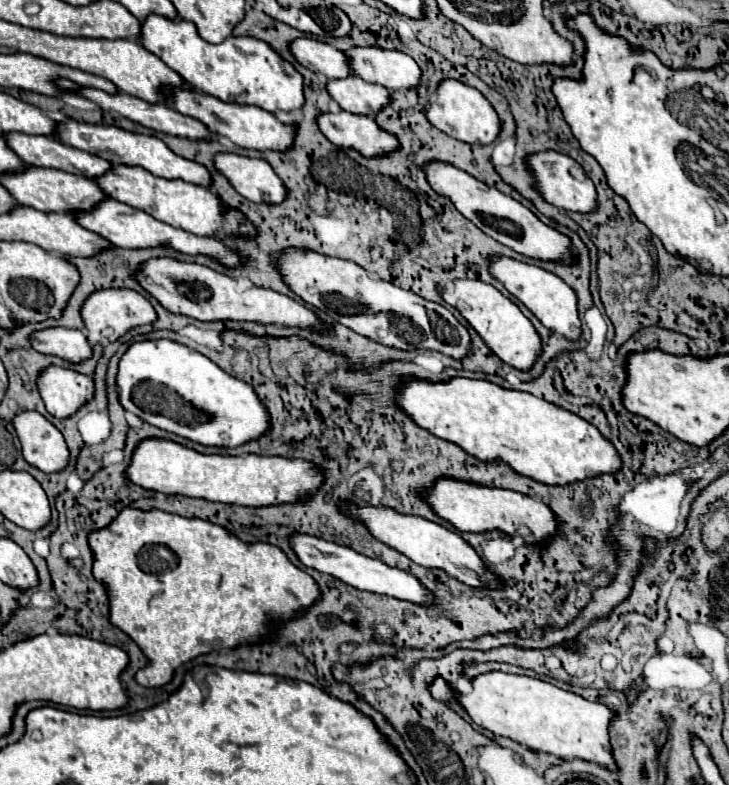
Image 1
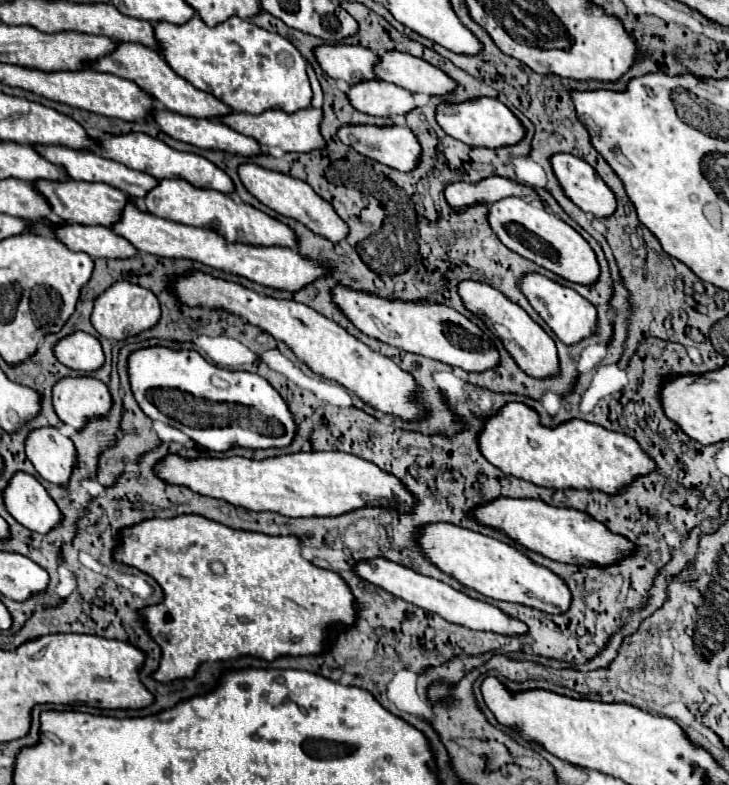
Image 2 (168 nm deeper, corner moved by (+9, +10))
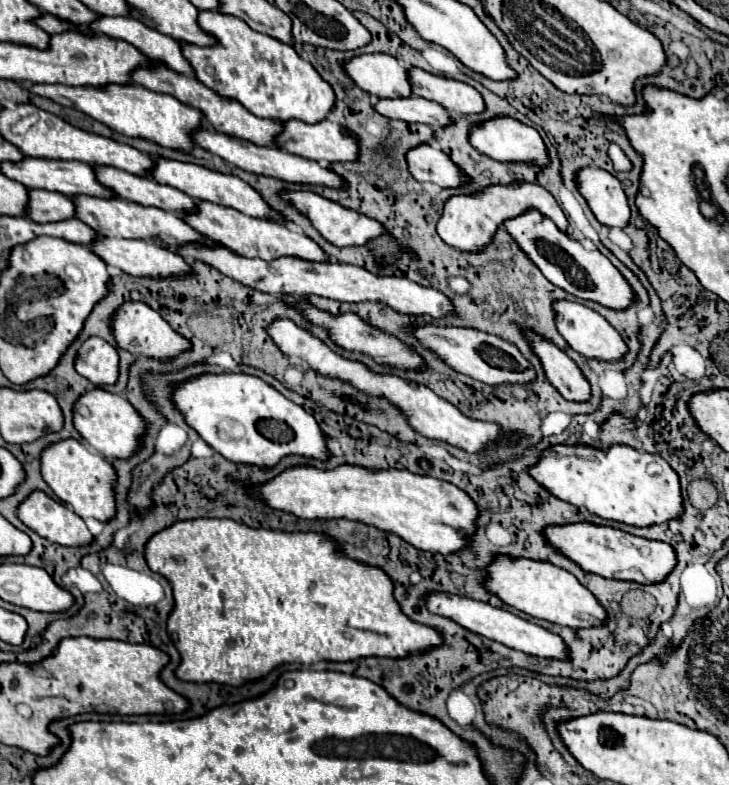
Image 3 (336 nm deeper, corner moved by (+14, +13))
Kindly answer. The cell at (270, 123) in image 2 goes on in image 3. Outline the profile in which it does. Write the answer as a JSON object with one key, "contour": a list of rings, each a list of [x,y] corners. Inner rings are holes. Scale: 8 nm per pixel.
{"contour":[[[296,120],[284,122],[284,132],[280,134],[276,142],[280,148],[288,152],[308,158],[308,160],[316,160],[324,166],[334,164],[334,162],[356,162],[360,154],[358,138],[350,130],[344,130],[344,126],[340,126],[338,122],[330,122],[330,120],[324,120],[318,124],[306,124],[306,122],[296,122]]]}

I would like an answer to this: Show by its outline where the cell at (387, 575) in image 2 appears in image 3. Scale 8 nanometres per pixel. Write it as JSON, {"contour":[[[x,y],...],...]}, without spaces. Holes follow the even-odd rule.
{"contour":[[[430,594],[428,596],[428,610],[458,622],[460,626],[464,626],[466,630],[470,630],[474,634],[480,634],[480,636],[490,638],[494,642],[500,642],[508,648],[520,650],[528,656],[552,658],[552,660],[570,660],[570,650],[558,634],[552,634],[552,632],[544,630],[542,626],[536,626],[528,620],[522,620],[520,616],[514,616],[502,608],[492,608],[486,602],[478,602],[478,600],[462,598],[462,596],[454,596],[454,594]]]}

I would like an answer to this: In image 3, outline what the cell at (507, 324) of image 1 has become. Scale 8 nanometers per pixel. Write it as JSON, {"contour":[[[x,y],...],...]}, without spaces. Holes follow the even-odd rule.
{"contour":[[[528,330],[526,334],[530,336],[532,346],[534,346],[536,354],[540,356],[540,360],[544,364],[544,372],[546,372],[548,380],[556,386],[556,390],[566,400],[572,400],[572,402],[586,402],[586,400],[590,400],[590,396],[592,396],[590,382],[582,374],[578,364],[574,360],[570,360],[550,340],[542,338],[540,334],[536,334],[532,330]]]}

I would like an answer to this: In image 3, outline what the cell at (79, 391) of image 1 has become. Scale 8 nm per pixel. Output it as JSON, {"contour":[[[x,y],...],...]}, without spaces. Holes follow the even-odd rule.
{"contour":[[[102,388],[88,390],[80,396],[74,408],[74,426],[80,432],[80,436],[104,458],[116,460],[116,458],[130,458],[138,452],[142,446],[142,438],[146,434],[146,420],[138,414],[138,410],[122,396],[112,394]]]}

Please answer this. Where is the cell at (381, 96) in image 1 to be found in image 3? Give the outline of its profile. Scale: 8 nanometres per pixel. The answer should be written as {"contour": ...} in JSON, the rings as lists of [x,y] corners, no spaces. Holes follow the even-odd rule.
{"contour":[[[412,96],[412,98],[396,98],[396,100],[380,100],[374,104],[374,108],[386,116],[386,118],[396,118],[404,122],[418,122],[418,124],[428,124],[434,130],[442,130],[444,126],[452,124],[450,114],[436,102]]]}

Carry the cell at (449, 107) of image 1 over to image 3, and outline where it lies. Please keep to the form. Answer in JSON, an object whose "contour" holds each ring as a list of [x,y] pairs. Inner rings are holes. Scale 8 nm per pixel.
{"contour":[[[496,118],[496,120],[488,120],[484,124],[478,124],[472,128],[470,132],[470,142],[476,150],[480,150],[482,154],[498,160],[498,162],[518,162],[518,164],[532,164],[532,166],[538,166],[538,168],[546,168],[550,164],[550,158],[548,158],[548,150],[546,150],[546,144],[542,140],[542,136],[514,120],[514,118]]]}

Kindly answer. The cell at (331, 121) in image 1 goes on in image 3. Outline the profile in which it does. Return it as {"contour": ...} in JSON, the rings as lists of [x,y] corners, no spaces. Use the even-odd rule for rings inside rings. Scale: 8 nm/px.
{"contour":[[[422,144],[410,150],[406,160],[418,182],[434,182],[440,188],[460,188],[470,184],[470,178],[460,166],[456,166],[436,144]]]}

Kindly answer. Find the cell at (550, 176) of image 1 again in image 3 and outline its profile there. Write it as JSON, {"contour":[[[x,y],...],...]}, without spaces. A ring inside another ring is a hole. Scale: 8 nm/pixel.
{"contour":[[[582,168],[578,172],[578,184],[594,216],[604,226],[608,228],[628,226],[630,206],[618,178],[600,168]]]}

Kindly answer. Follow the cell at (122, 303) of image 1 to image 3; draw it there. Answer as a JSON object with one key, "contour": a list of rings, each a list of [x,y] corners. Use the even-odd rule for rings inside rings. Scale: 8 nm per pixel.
{"contour":[[[124,302],[122,308],[112,318],[112,332],[114,332],[120,348],[128,350],[130,354],[154,358],[158,362],[170,362],[176,356],[180,356],[182,352],[192,350],[192,344],[184,336],[174,332],[170,328],[170,324],[144,302]]]}

